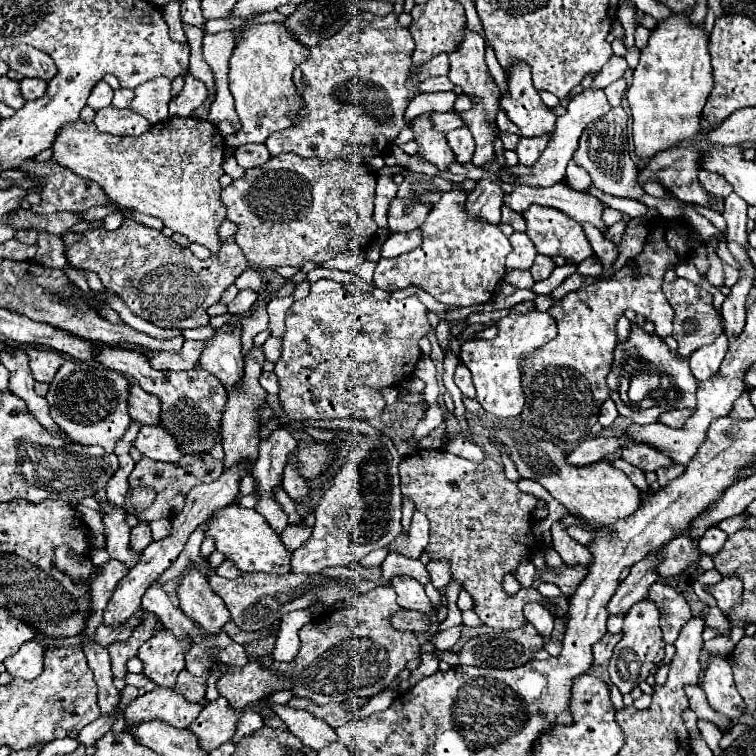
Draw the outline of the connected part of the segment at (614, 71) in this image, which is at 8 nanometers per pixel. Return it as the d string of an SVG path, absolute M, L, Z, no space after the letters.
M612 55L610 61L602 67L602 71L594 77L594 81L592 81L592 89L606 89L610 83L618 81L618 79L624 75L626 67L628 67L628 63L626 63L624 57L616 57L616 55Z

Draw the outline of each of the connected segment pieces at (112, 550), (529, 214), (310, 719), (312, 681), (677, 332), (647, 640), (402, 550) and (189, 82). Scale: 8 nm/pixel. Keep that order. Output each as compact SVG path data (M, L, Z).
M108 501L100 503L104 535L106 535L106 551L112 559L134 567L140 561L138 553L130 553L130 527L126 525L126 511L122 505L110 505Z
M532 205L522 213L522 217L526 221L526 235L532 239L540 255L562 255L564 259L574 259L576 263L594 255L582 225L562 211Z
M288 705L270 707L270 709L286 723L292 735L302 739L302 743L314 751L320 751L328 743L336 741L336 731L328 727L328 723L324 723L322 719L316 719L314 715L310 715L308 711L292 709Z
M378 587L370 593L364 593L358 599L360 607L352 609L340 609L340 611L326 611L330 615L324 615L300 629L300 651L294 657L292 663L276 663L272 669L264 669L260 663L248 657L248 665L238 669L234 665L226 667L226 673L218 679L218 693L228 699L230 707L234 711L244 709L246 705L264 699L266 695L272 695L280 689L290 689L292 695L296 697L308 697L316 705L328 705L328 703L342 703L352 697L370 697L386 689L390 683L396 681L396 677L406 669L406 663L416 659L420 655L420 645L418 639L412 631L396 631L388 617L396 611L402 611L396 603L396 591L388 587Z
M676 279L674 283L664 283L664 295L674 309L674 333L672 337L678 341L678 355L690 357L698 347L710 345L720 335L720 315L712 305L712 295L702 287L686 281Z
M650 599L636 603L624 619L624 627L622 627L624 637L614 647L614 655L612 655L610 665L608 665L610 681L620 689L622 695L630 693L642 681L646 681L648 673L664 659L664 641L662 641L662 631L660 631L658 621L660 621L660 611Z
M414 511L410 529L406 533L400 533L392 541L388 551L404 555L408 559L418 559L426 549L426 545L428 545L428 517L420 511Z
M188 73L184 81L184 89L176 99L170 101L170 117L190 117L190 113L196 107L200 107L206 101L206 97L208 97L208 89L204 87L204 83L196 81L196 77Z

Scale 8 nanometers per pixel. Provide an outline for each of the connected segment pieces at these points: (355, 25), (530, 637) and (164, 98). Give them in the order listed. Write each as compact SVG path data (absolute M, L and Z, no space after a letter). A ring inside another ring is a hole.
M360 13L336 35L310 47L308 59L300 65L302 75L310 81L310 85L304 87L308 115L296 125L276 131L266 139L270 155L296 153L300 157L318 157L326 161L344 159L350 153L358 153L364 159L382 155L396 135L410 125L404 123L404 111L418 83L428 77L446 75L450 67L448 55L442 53L422 65L418 75L410 75L412 51L414 39L408 27L400 25L396 13L384 17Z
M526 623L520 629L500 631L492 635L478 635L470 639L460 651L460 665L510 669L528 663L538 649L544 647L544 637Z
M156 77L148 83L142 83L134 89L136 97L130 103L130 109L138 115L144 115L150 123L160 123L168 119L168 101L170 101L170 81Z

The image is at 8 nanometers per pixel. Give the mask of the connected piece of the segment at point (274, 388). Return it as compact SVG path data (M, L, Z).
M262 373L260 375L260 385L268 391L268 393L272 393L272 395L276 395L278 393L278 379L276 379L276 375L274 373Z

